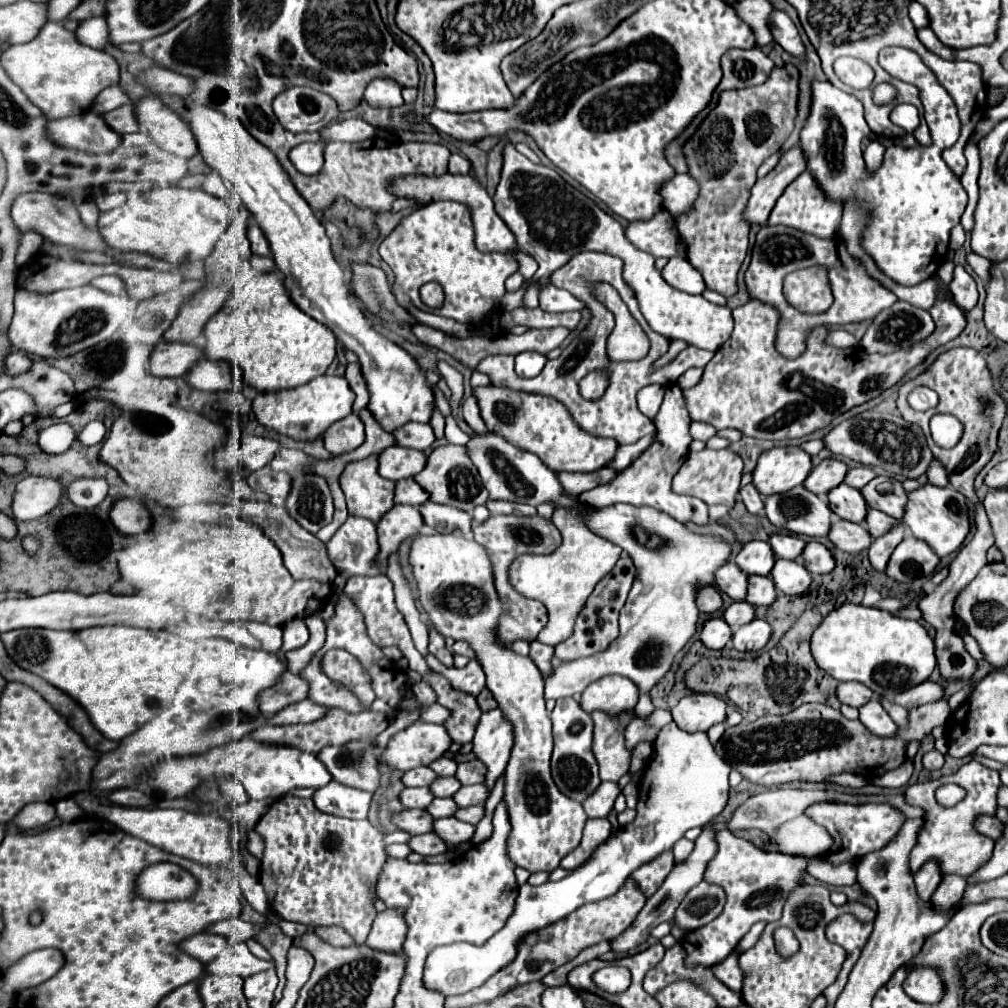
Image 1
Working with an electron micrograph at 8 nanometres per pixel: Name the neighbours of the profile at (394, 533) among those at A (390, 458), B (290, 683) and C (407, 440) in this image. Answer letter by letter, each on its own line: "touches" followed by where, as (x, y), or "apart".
A: apart
B: apart
C: apart

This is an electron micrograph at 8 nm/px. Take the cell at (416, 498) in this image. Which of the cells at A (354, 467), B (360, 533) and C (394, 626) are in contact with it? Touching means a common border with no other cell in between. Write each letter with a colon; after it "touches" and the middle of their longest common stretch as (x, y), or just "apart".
A: touches (393, 493)
B: apart
C: apart

